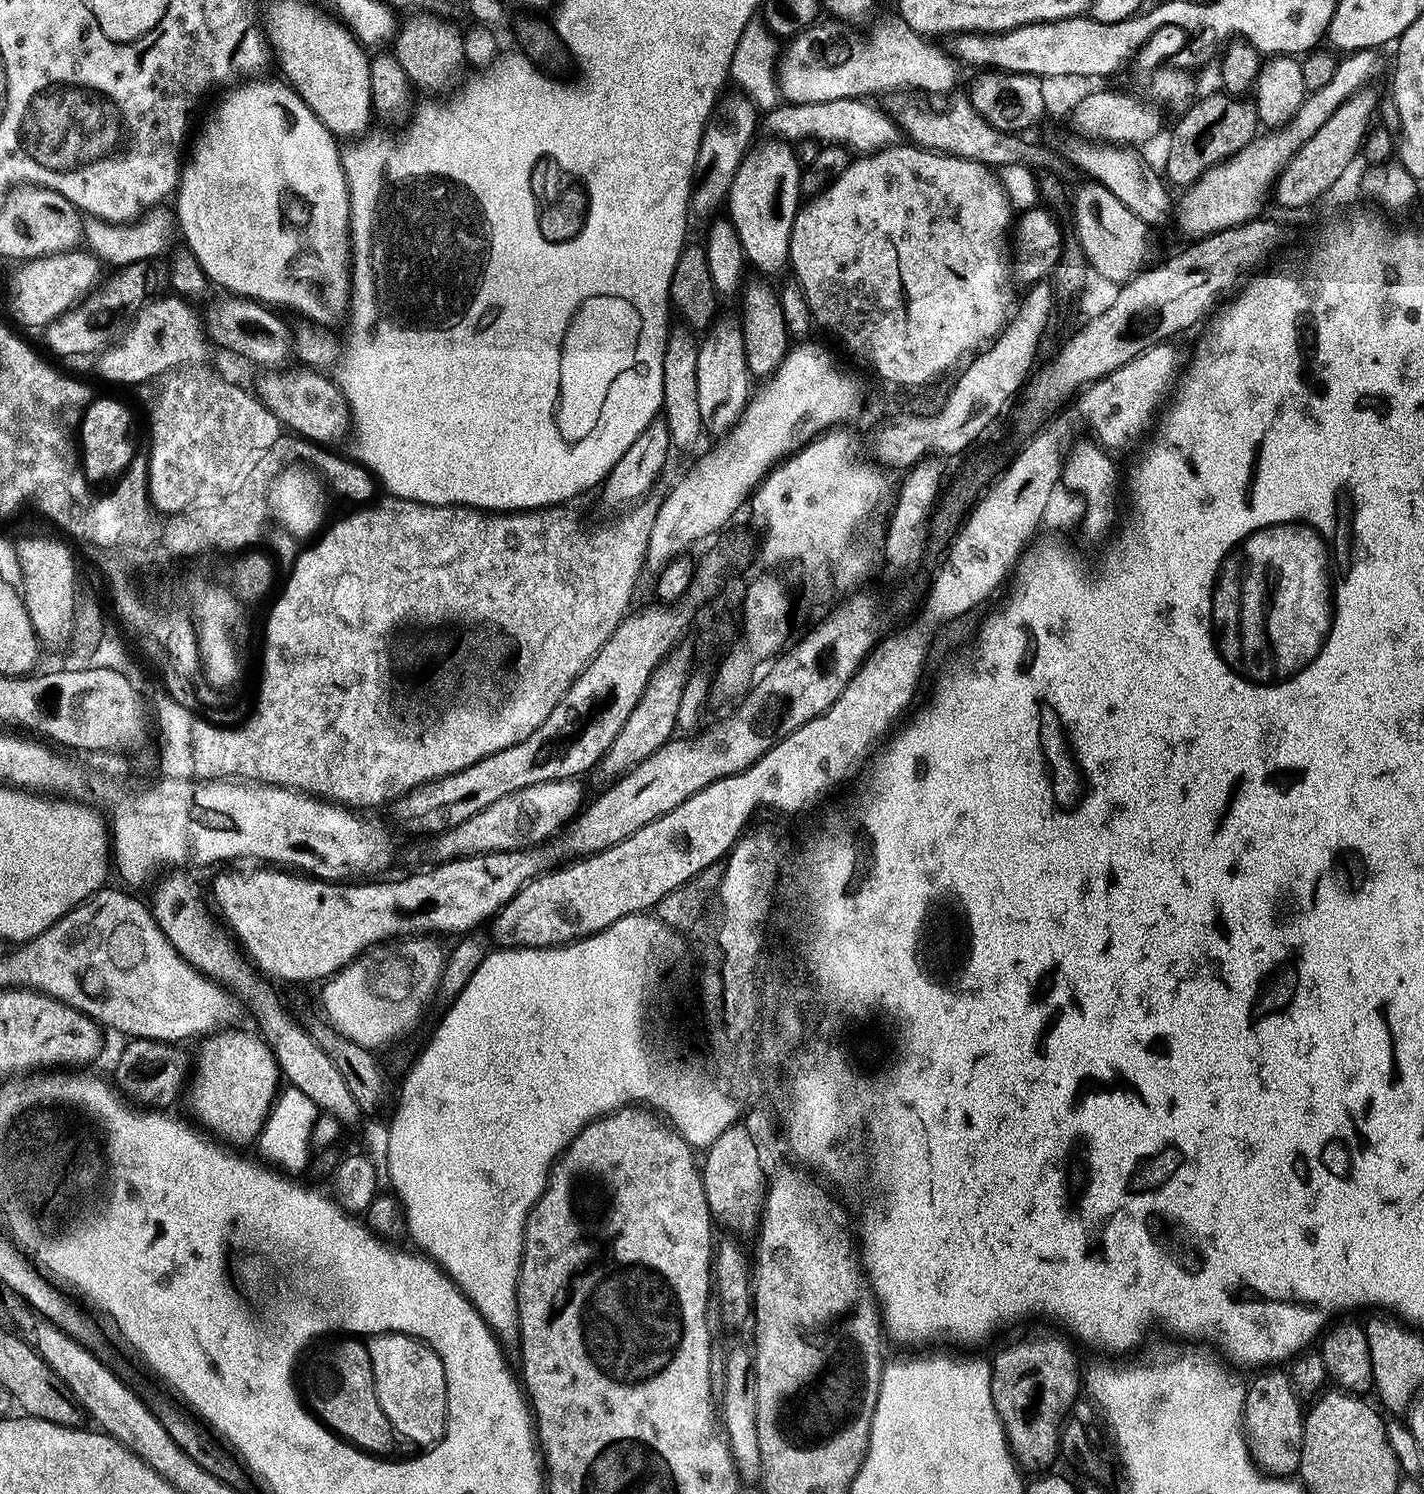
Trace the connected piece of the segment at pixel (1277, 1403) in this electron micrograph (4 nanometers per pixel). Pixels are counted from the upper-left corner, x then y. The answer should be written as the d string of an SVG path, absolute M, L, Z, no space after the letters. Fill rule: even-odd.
M1272 1368L1263 1372L1244 1395L1245 1440L1252 1459L1261 1471L1286 1478L1299 1471L1301 1448L1304 1441L1304 1406L1291 1377L1281 1369Z

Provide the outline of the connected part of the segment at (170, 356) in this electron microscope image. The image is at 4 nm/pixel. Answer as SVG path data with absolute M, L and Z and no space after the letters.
M167 295L142 304L132 326L121 335L120 343L99 353L96 368L104 379L118 384L138 384L164 373L167 375L187 366L196 368L205 363L210 344L201 317L199 320L183 297Z

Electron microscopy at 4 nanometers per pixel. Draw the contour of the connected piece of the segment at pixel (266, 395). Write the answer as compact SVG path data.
M298 368L292 376L264 374L254 389L257 399L274 415L281 427L316 444L340 437L351 425L351 412L345 396L333 379L309 368Z

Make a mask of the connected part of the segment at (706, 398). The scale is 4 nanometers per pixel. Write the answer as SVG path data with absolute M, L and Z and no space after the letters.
M717 319L703 336L698 350L698 410L701 421L706 422L707 431L709 428L714 437L720 438L740 421L750 399L746 346L742 330L735 319Z

